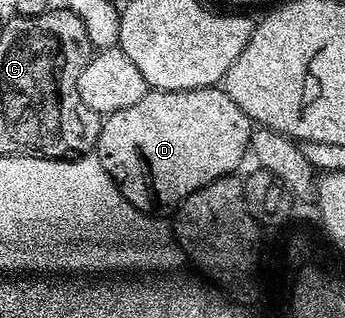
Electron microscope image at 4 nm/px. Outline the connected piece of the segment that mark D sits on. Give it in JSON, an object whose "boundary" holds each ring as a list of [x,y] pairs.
{"boundary":[[[207,85],[201,89],[180,91],[149,88],[138,103],[122,107],[122,111],[109,113],[101,120],[94,156],[129,203],[143,213],[160,215],[163,209],[175,210],[194,191],[235,174],[244,156],[249,156],[253,130],[254,123],[246,111],[230,99],[223,87]]]}

